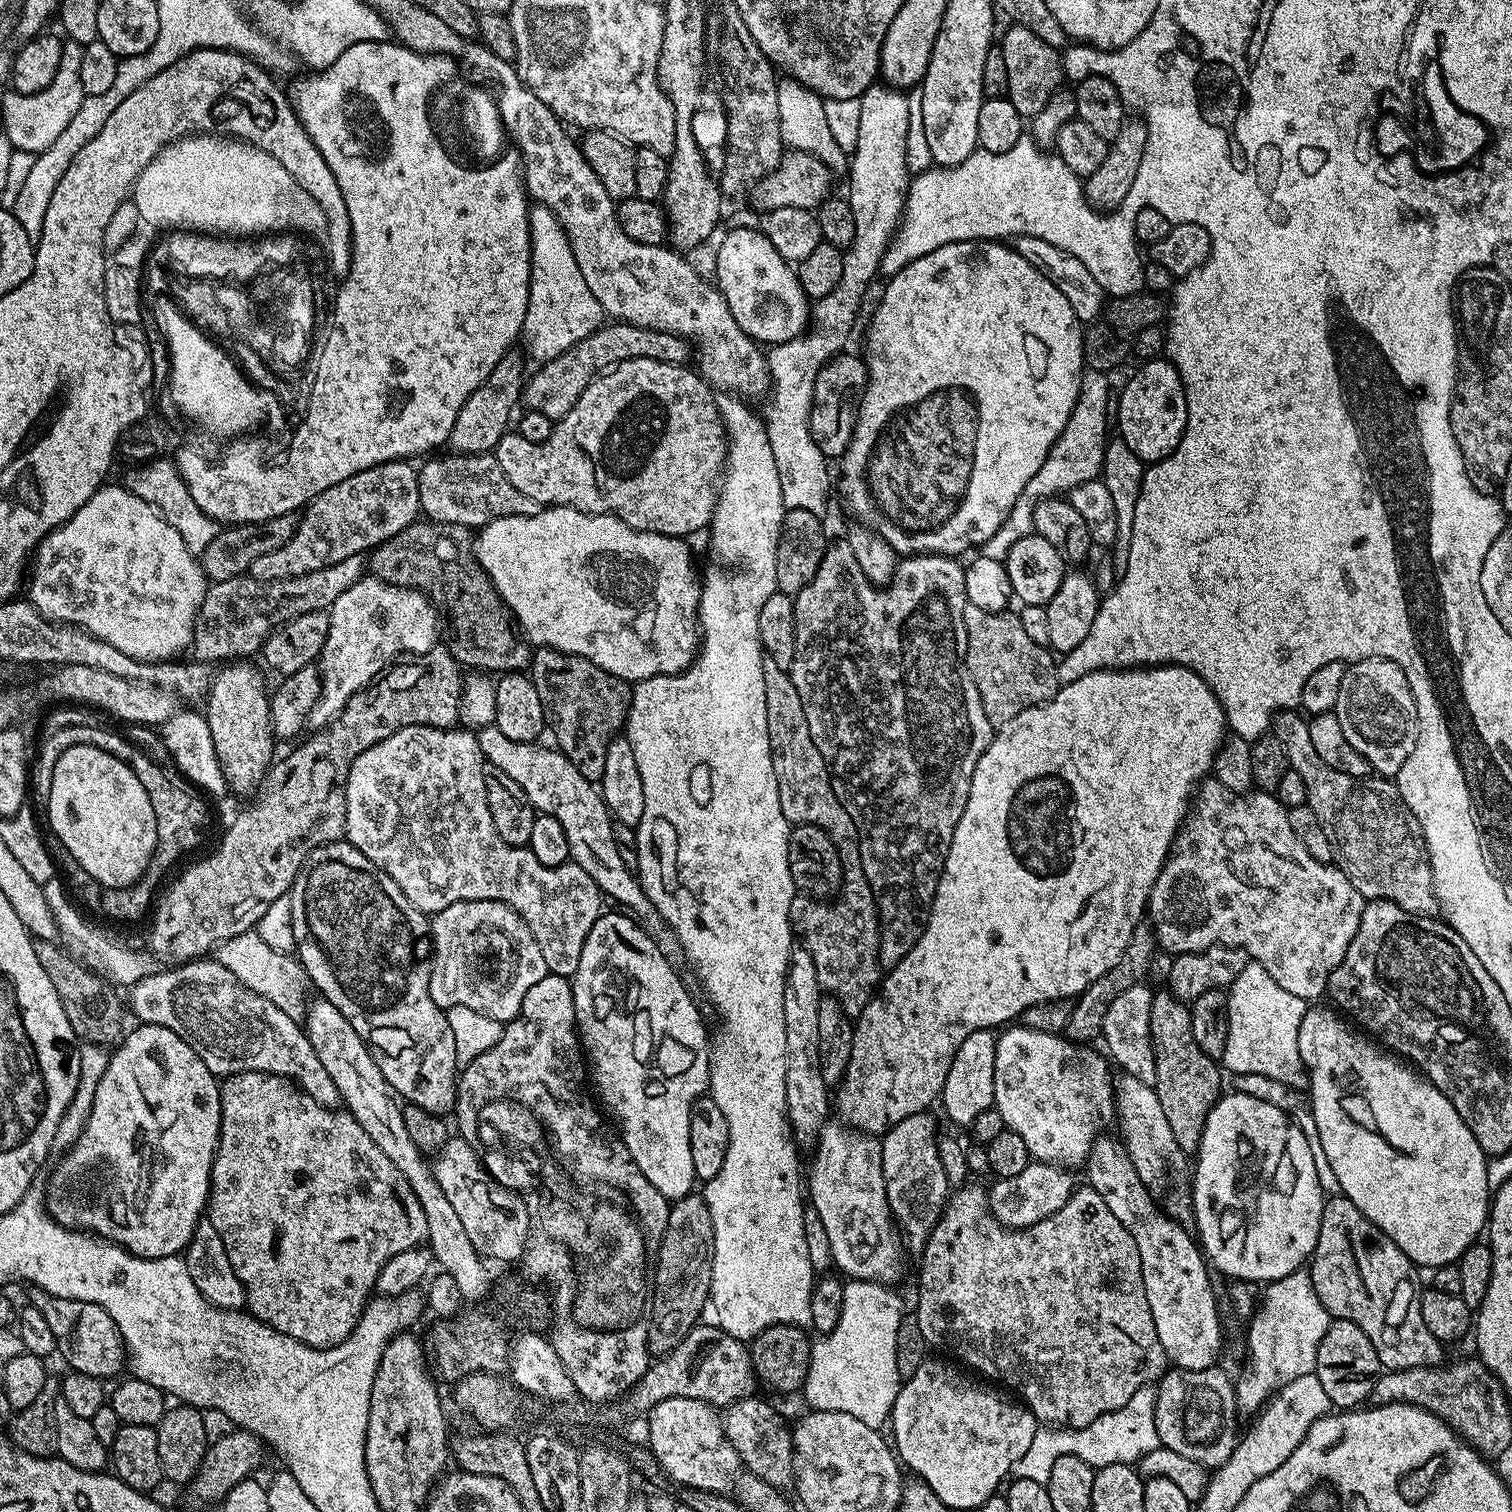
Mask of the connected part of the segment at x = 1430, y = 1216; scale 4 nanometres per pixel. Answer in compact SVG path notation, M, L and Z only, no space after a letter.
M1320 1006L1309 1007L1302 1018L1298 1050L1310 1088L1312 1084L1310 1107L1316 1136L1330 1162L1330 1170L1334 1170L1334 1178L1338 1178L1340 1192L1421 1269L1435 1270L1444 1264L1457 1263L1461 1254L1481 1239L1488 1222L1489 1157L1478 1146L1478 1138L1470 1134L1470 1126L1454 1110L1450 1098L1435 1088L1427 1076L1403 1059L1381 1050L1359 1031L1351 1032L1340 1021L1341 1013L1335 1007L1316 1007Z

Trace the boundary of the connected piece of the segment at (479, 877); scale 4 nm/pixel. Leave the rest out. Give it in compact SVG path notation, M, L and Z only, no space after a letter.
M460 726L400 728L354 758L346 782L345 837L374 866L398 882L398 890L414 902L419 912L435 914L463 900L497 900L510 906L534 934L549 973L571 978L578 970L582 946L586 946L594 922L602 915L600 887L582 866L571 862L553 868L542 866L528 847L512 846L502 840L487 806L485 767L475 731Z

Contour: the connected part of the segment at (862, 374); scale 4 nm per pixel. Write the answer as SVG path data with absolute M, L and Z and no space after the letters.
M839 354L824 364L814 382L813 405L810 407L810 434L814 442L827 458L843 457L850 446L856 415L860 409L860 399L868 384L868 366L863 359L856 356Z

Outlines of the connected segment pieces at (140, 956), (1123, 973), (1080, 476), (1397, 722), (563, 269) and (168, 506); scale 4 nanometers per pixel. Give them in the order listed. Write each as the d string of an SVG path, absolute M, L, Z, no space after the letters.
M56 878L46 881L42 885L44 897L46 898L46 906L50 908L50 914L56 923L59 943L75 959L91 968L96 975L107 978L113 985L131 986L142 978L153 976L162 971L161 961L151 951L135 952L134 949L127 948L124 944L115 944L102 929L95 928L86 917L80 916L79 910L68 901L68 896L64 893L65 885L63 883L60 885L59 882L60 880Z
M1141 922L1130 934L1130 940L1122 951L1122 956L1115 962L1113 968L1102 978L1092 981L1088 989L1081 992L1078 999L1073 1003L1070 1022L1066 1029L1067 1039L1073 1042L1092 1042L1101 1035L1106 1022L1106 1010L1110 1010L1110 1002L1122 994L1122 990L1130 990L1130 986L1145 983L1148 975L1148 967L1151 958L1158 951L1156 933L1152 931L1147 923Z
M1088 368L1082 374L1078 402L1074 402L1074 410L1066 426L1062 426L1062 434L1058 434L1054 446L1050 446L1046 462L1038 466L1038 474L1030 478L1027 493L1020 496L1018 502L1014 502L1006 522L1002 522L1002 526L998 526L998 530L994 530L994 534L990 534L988 541L982 545L983 556L1004 561L1010 554L1010 546L1014 546L1014 542L1033 535L1034 510L1038 502L1067 494L1074 486L1095 480L1101 475L1105 445L1110 440L1110 433L1108 434L1110 423L1106 416L1106 400L1110 393L1108 379L1110 379L1109 373L1099 372L1093 368Z
M1369 656L1367 660L1349 663L1344 670L1342 686L1338 689L1338 702L1334 711L1342 726L1342 734L1346 734L1350 746L1354 746L1354 750L1358 750L1358 754L1362 754L1366 762L1370 762L1373 773L1380 778L1396 777L1402 762L1410 758L1410 750L1414 750L1414 742L1420 729L1414 694L1410 690L1410 682L1406 682L1402 666L1392 660L1384 660L1381 656Z
M533 203L528 210L528 225L532 269L522 344L524 340L536 362L547 362L597 332L605 323L606 313L598 298L590 294L590 286L586 286L586 278L582 278L582 270L574 262L574 250L570 250L568 236L556 215L544 204Z
M171 459L149 460L147 464L133 467L129 472L132 473L126 480L126 487L147 504L155 506L164 520L170 522L174 530L178 530L178 534L190 538L190 547L193 552L202 553L206 550L206 546L210 546L210 542L214 542L214 538L220 533L221 525L211 520L202 510L198 510L198 502L190 498L190 490Z

